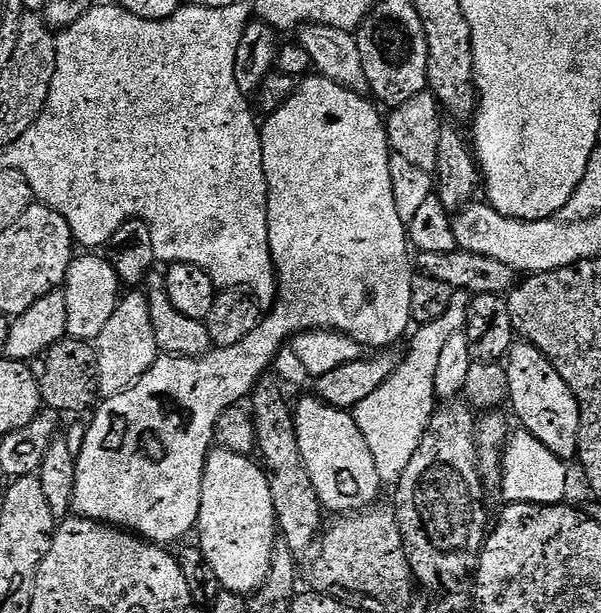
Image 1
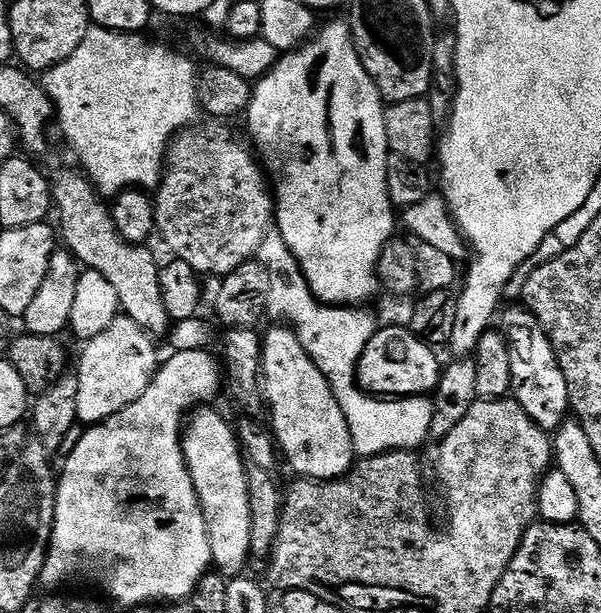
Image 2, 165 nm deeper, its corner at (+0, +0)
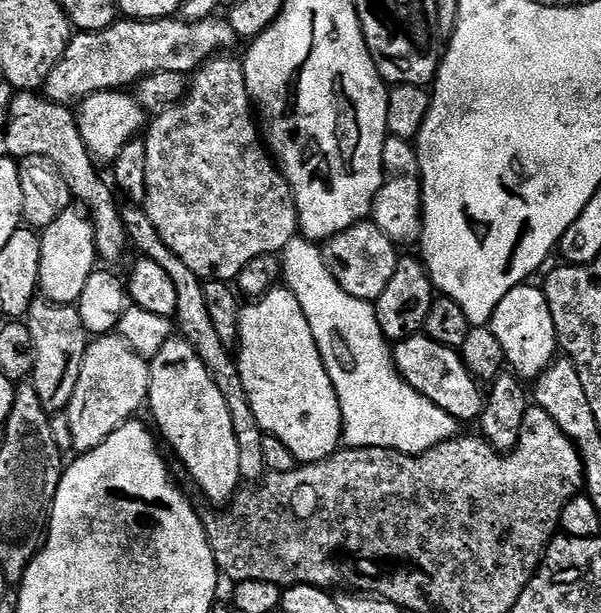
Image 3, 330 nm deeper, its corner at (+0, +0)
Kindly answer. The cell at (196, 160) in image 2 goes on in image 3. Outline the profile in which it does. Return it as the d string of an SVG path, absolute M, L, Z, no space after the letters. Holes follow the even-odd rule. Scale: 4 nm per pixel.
M221 54L206 61L191 77L184 99L155 117L151 124L144 140L146 198L142 207L150 222L154 222L154 230L162 234L162 242L201 280L235 281L236 275L254 258L283 253L286 242L297 239L294 194L262 139L246 86L244 65L239 59Z

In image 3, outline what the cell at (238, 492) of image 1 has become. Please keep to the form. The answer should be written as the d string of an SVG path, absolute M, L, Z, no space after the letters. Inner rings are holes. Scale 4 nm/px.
M183 338L168 340L158 350L158 354L150 360L150 390L148 391L147 407L152 407L152 416L156 419L155 427L160 427L159 435L168 439L168 444L180 455L186 471L192 475L200 492L212 503L212 506L224 506L231 501L241 487L240 471L238 470L238 442L234 439L234 425L230 423L230 410L226 410L226 398L218 386L214 386L214 378L206 370L202 358Z

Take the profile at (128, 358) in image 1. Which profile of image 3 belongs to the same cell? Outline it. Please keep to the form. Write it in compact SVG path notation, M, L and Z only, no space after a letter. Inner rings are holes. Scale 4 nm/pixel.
M119 334L95 337L89 343L86 354L82 358L82 374L78 374L78 386L74 386L74 398L70 398L66 409L66 432L72 435L72 444L77 453L94 450L118 426L122 426L128 420L137 415L136 411L145 407L150 390L150 364L143 356L139 356L134 349L124 341Z

